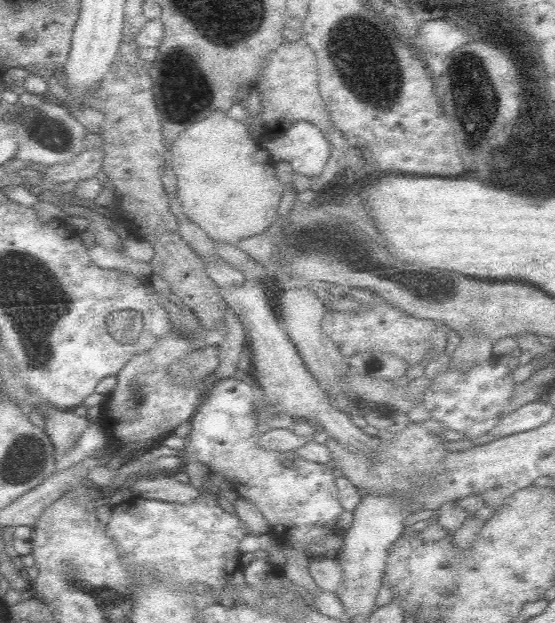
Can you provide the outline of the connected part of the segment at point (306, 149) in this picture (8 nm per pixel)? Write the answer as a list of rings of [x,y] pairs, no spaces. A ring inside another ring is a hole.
[[[297,121],[279,137],[258,138],[259,143],[271,154],[274,162],[291,163],[292,171],[301,173],[306,180],[317,177],[325,167],[329,153],[339,155],[337,142],[327,137],[318,127]],[[331,149],[331,151],[329,151]]]

